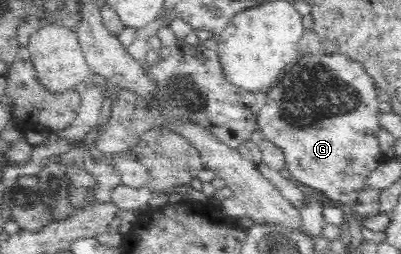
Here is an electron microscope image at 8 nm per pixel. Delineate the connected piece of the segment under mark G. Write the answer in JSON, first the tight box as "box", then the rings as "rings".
{"box":[258,52,384,208],"rings":[[[321,52],[320,54],[313,55],[307,53],[301,57],[301,60],[298,60],[285,72],[277,81],[277,84],[274,84],[268,92],[268,96],[267,104],[261,108],[262,110],[258,115],[258,128],[260,128],[263,133],[264,139],[277,143],[277,146],[283,149],[285,153],[286,170],[289,170],[291,176],[295,178],[297,182],[309,186],[309,188],[315,188],[315,190],[319,190],[319,192],[323,192],[327,202],[338,203],[345,208],[352,208],[355,206],[358,194],[364,188],[366,178],[384,159],[384,154],[379,149],[379,138],[377,137],[379,136],[379,132],[381,132],[377,86],[370,79],[370,76],[366,74],[364,68],[362,68],[358,62],[355,62],[355,60],[341,54],[325,54]]]}

